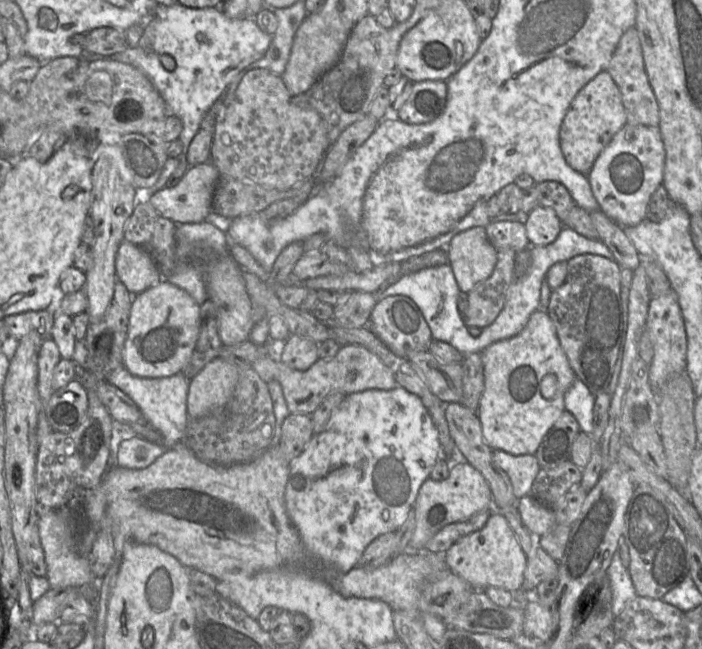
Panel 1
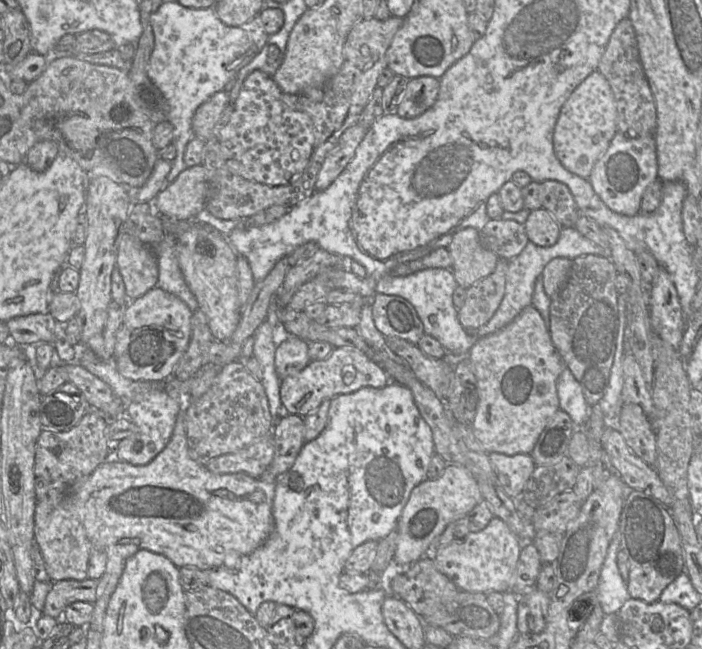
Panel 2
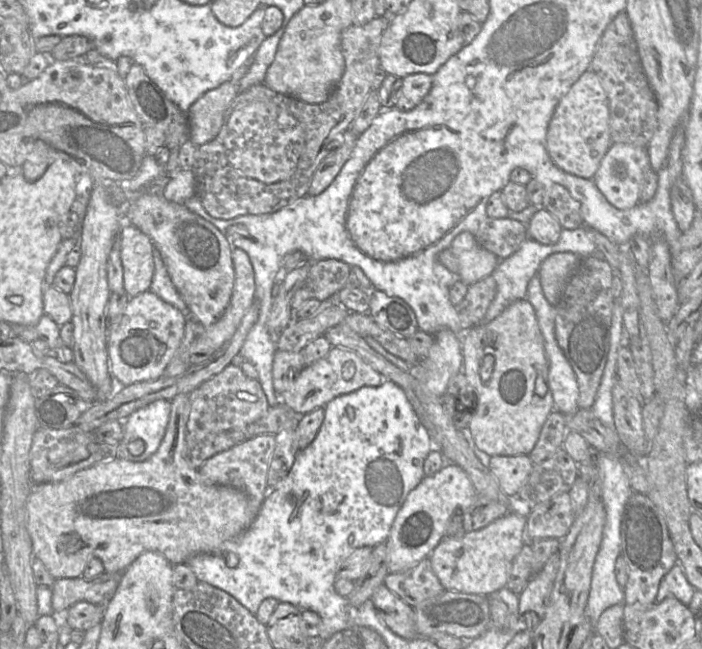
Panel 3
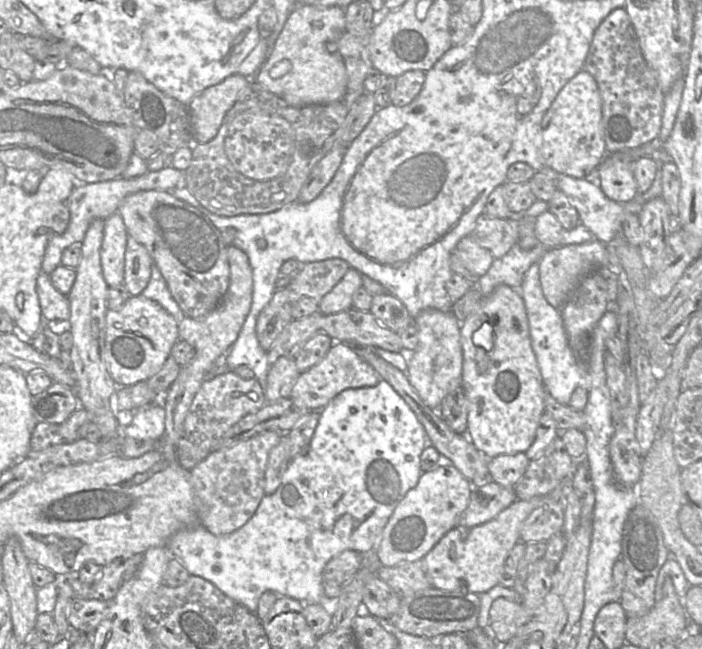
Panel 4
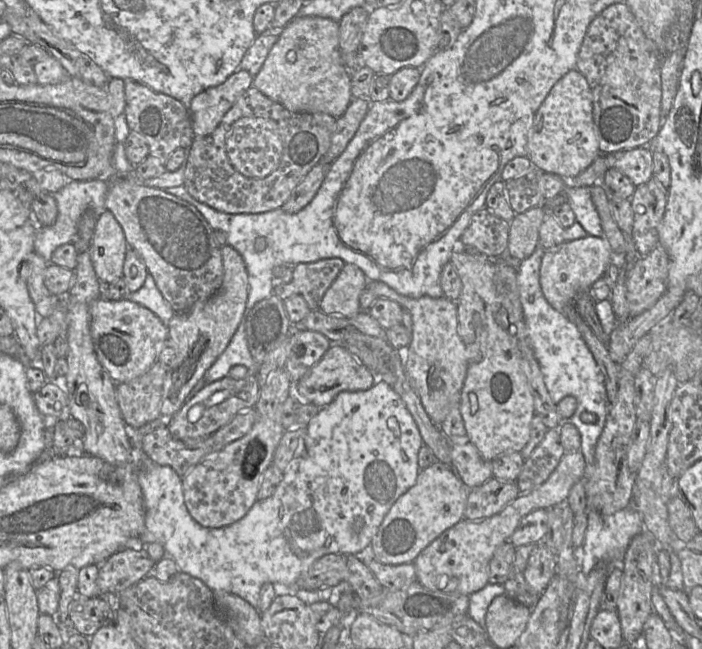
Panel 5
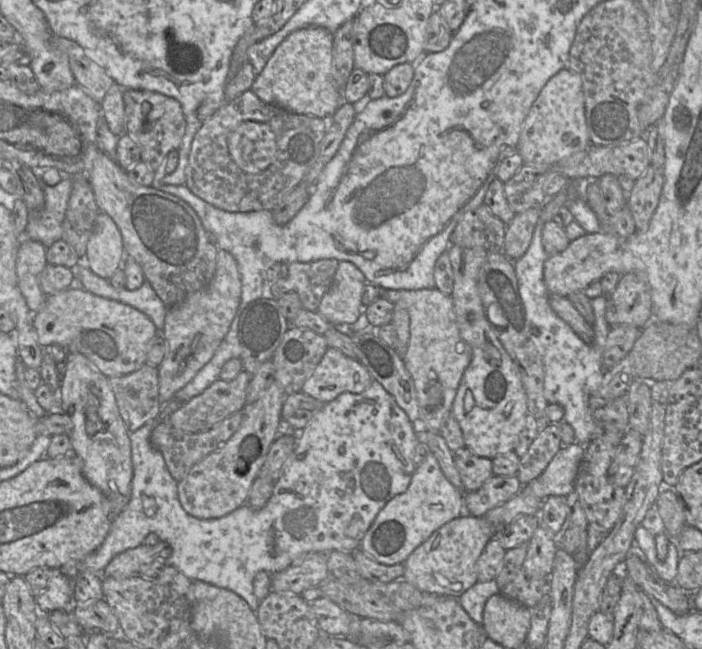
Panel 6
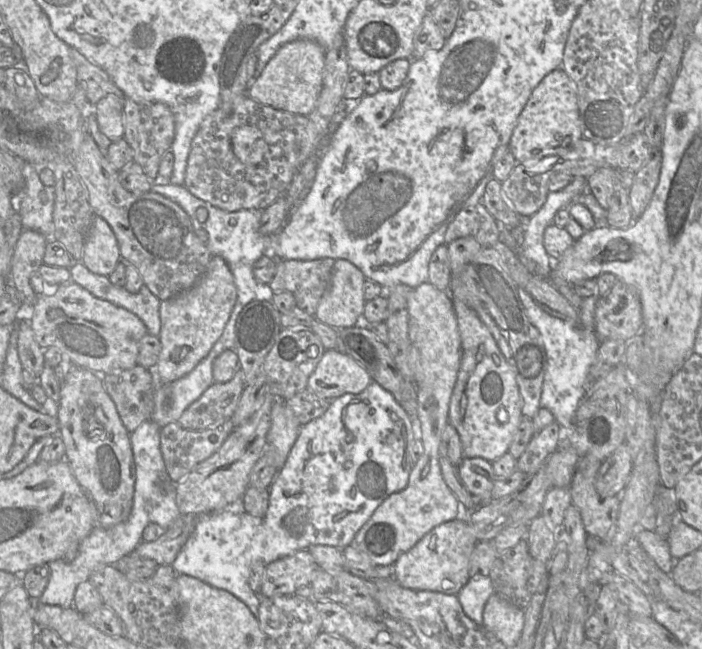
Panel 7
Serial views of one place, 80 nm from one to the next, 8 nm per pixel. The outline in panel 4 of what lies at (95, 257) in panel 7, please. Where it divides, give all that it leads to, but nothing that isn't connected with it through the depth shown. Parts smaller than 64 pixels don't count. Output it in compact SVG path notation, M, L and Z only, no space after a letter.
M118 212L105 219L100 258L103 276L109 287L124 283L127 238L126 226Z

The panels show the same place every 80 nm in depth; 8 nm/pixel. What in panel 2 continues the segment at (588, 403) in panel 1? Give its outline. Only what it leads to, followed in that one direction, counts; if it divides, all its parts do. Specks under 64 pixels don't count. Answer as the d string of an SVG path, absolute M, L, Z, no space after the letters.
M566 365L557 380L557 395L560 410L569 415L576 429L582 428L589 419L591 407L586 403L581 385Z

